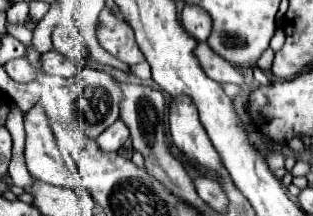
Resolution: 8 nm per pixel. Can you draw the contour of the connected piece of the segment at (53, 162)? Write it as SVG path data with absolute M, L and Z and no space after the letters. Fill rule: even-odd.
M37 103L25 115L25 131L27 131L25 163L27 163L29 173L49 185L77 191L79 181L69 177L67 165L61 159L57 141L53 137L53 131L49 129L49 121L41 103Z

